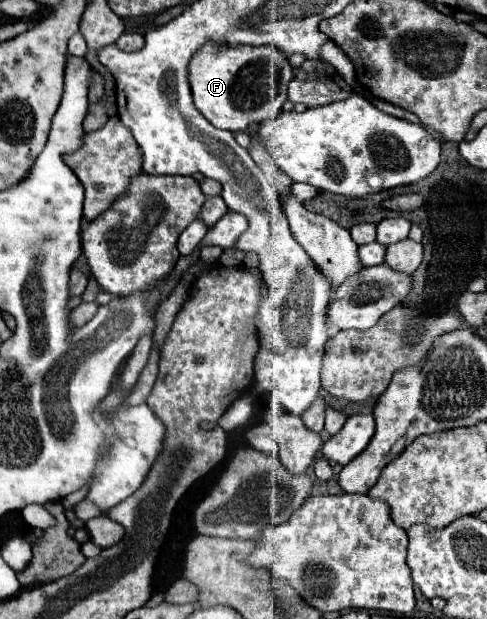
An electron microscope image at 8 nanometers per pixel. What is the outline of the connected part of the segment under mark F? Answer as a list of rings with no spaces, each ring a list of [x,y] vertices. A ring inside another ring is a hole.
[[[206,42],[190,60],[188,68],[194,104],[208,122],[222,130],[242,132],[248,124],[274,118],[288,100],[288,82],[294,70],[288,58],[272,44],[224,46]]]

